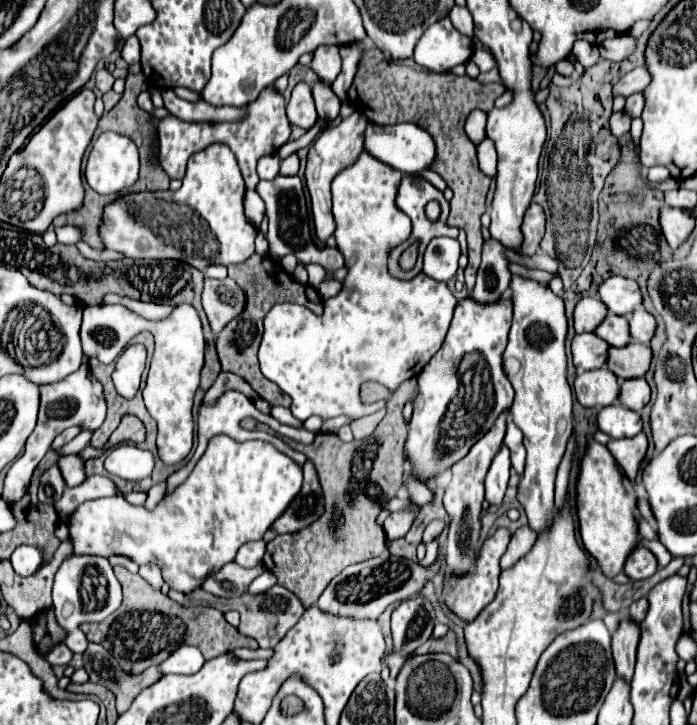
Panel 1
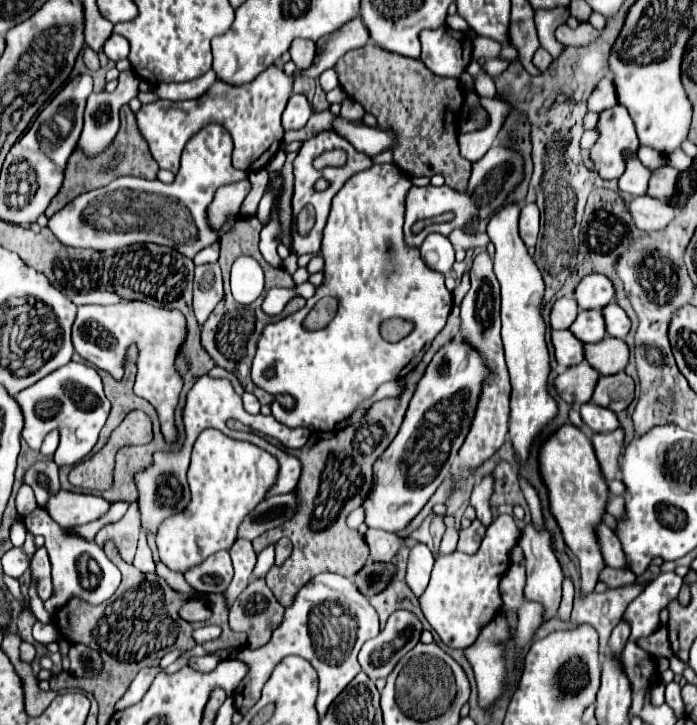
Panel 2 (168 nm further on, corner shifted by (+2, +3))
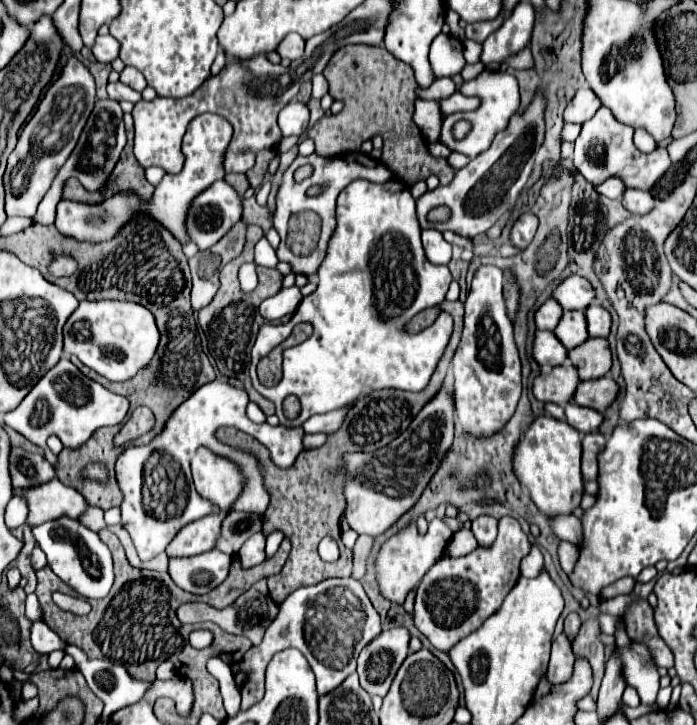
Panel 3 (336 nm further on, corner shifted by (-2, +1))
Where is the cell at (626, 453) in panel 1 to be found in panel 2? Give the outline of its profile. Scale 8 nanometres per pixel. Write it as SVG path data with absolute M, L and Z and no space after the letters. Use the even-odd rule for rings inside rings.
M622 428L614 432L592 434L594 454L598 456L598 466L606 480L614 480L618 474L618 456L622 454L622 440L624 440Z

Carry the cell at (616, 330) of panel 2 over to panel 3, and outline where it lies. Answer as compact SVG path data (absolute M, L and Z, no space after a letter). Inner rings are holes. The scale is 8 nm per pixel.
M598 302L590 304L588 310L586 310L586 320L588 320L588 332L590 332L592 338L594 336L600 336L600 338L608 338L610 336L612 316L602 304L598 304Z

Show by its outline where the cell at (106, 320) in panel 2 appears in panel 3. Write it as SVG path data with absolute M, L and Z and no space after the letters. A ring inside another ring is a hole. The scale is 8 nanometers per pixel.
M98 300L80 302L64 326L64 354L78 356L82 364L108 380L124 382L148 368L160 344L160 330L154 314L136 302Z

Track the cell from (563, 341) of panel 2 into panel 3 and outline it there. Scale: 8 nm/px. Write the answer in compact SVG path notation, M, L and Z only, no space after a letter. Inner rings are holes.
M536 332L532 354L540 366L562 366L568 362L568 350L558 342L554 332Z

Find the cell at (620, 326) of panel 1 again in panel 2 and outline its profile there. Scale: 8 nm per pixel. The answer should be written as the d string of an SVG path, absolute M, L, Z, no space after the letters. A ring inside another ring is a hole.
M580 310L574 324L568 328L580 342L598 342L606 336L600 310Z

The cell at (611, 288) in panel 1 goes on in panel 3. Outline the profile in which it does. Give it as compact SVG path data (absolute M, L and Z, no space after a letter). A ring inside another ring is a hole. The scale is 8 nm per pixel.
M572 274L554 290L554 298L564 310L586 310L586 306L590 306L596 294L586 278Z

